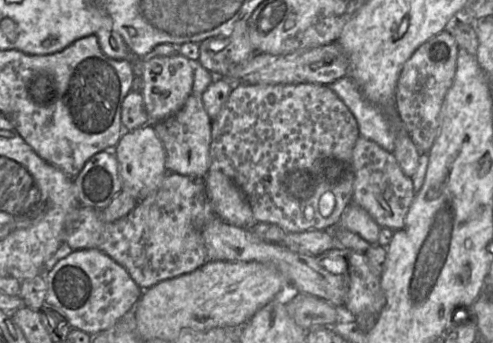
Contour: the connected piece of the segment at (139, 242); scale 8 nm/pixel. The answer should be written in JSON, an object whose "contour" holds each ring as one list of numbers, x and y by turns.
{"contour":[[168,172,157,190,124,217,105,222,102,209,77,206,66,217,63,244,70,249,97,249,122,265,134,282,146,290,157,283,193,272,209,262,201,227,214,214,205,179]]}

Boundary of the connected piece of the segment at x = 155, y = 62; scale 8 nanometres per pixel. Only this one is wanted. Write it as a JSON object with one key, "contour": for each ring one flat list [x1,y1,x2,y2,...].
{"contour":[[182,54,173,56,155,56,144,60,143,75,144,88,141,91,148,114,148,125,170,117,178,112,193,92,195,63]]}

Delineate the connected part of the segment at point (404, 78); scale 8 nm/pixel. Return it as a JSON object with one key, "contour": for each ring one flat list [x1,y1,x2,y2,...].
{"contour":[[444,29,424,42,404,63,397,82,395,105,410,138,420,153,428,153,440,127,440,112,456,74,459,47]]}

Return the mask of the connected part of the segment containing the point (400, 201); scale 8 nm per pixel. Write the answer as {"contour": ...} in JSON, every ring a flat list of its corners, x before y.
{"contour":[[364,137,357,139,352,157,355,173,352,203,365,209,380,227,389,227,394,232,402,228,416,194,413,180,402,171,393,152]]}

